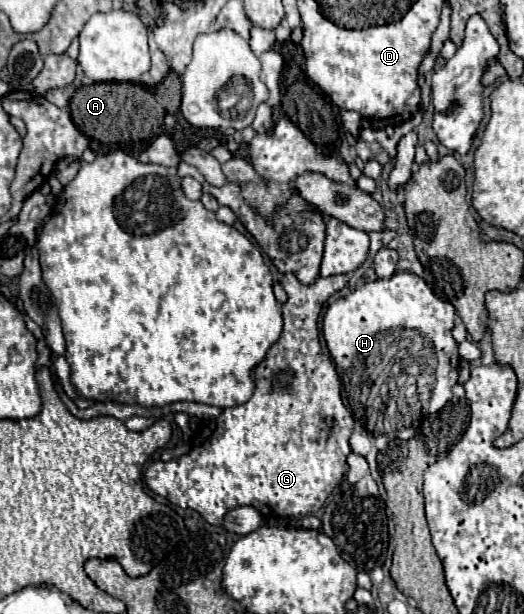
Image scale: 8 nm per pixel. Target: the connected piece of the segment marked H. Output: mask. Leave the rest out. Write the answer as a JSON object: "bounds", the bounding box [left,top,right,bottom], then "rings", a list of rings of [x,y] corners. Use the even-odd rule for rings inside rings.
{"bounds":[322,271,460,439],"rings":[[[398,271],[394,273],[390,279],[378,279],[374,283],[366,283],[358,289],[354,289],[348,297],[342,297],[342,299],[336,299],[334,303],[328,305],[326,313],[324,313],[324,321],[322,321],[322,333],[324,333],[324,341],[326,341],[326,347],[336,363],[338,369],[346,371],[348,377],[350,377],[350,409],[354,413],[354,419],[372,435],[372,437],[378,437],[378,435],[384,435],[388,439],[412,439],[420,427],[420,423],[424,421],[424,417],[428,417],[430,413],[436,413],[440,411],[450,399],[452,399],[452,387],[456,385],[458,381],[458,363],[460,363],[460,357],[458,357],[458,343],[452,339],[452,327],[454,327],[454,307],[448,303],[448,301],[442,301],[438,299],[432,289],[424,283],[424,279],[416,277],[414,273],[406,273],[406,271]]]}

